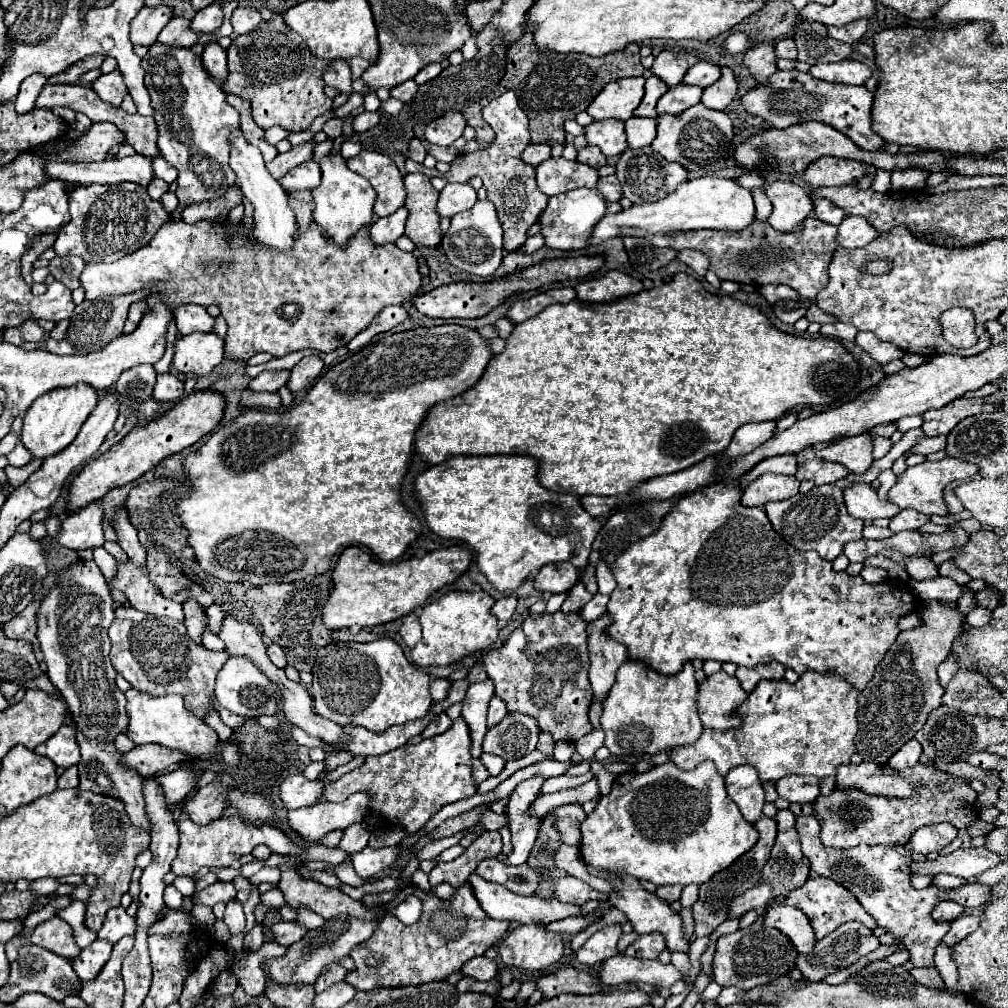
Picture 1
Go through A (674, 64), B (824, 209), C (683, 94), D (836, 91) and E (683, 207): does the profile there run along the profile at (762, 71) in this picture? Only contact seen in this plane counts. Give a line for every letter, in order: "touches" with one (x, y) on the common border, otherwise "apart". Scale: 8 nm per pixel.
A: apart
B: apart
C: apart
D: touches (769, 80)
E: apart

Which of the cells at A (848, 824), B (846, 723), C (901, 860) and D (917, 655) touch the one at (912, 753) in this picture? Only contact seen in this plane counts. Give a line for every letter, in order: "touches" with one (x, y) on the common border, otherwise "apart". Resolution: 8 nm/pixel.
A: touches (910, 767)
B: apart
C: apart
D: touches (899, 748)

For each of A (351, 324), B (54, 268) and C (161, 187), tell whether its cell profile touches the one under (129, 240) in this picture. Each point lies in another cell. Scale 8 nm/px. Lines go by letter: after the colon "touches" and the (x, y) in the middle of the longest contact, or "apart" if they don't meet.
A: touches (146, 243)
B: touches (73, 255)
C: touches (150, 196)

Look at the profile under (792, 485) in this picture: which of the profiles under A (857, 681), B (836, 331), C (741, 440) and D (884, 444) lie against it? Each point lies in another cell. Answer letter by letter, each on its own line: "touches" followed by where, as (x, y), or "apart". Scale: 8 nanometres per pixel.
A: touches (747, 506)
B: apart
C: apart
D: apart

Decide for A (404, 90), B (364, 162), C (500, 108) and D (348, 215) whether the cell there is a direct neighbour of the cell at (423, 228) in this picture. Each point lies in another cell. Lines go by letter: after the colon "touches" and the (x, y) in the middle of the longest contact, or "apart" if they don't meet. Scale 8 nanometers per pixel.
A: apart
B: touches (405, 190)
C: touches (418, 172)
D: apart

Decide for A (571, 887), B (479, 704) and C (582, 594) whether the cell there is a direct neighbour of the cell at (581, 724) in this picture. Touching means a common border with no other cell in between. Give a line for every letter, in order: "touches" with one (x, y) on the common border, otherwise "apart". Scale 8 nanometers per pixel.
A: apart
B: touches (494, 685)
C: touches (569, 612)

